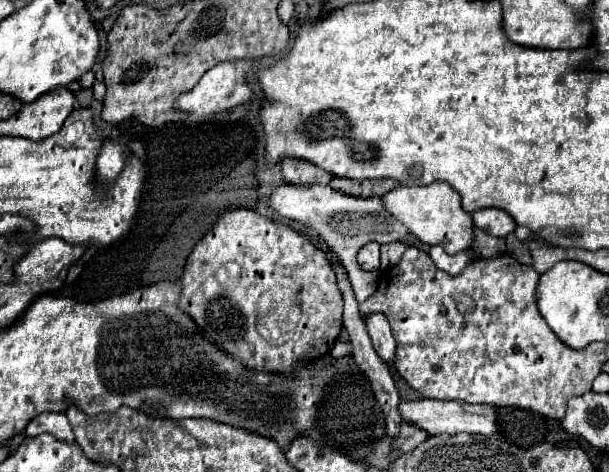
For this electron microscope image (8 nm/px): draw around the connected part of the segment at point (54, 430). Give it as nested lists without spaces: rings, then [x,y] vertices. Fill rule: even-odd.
[[[42,413],[42,415],[34,417],[26,427],[26,435],[36,437],[40,433],[52,433],[58,439],[68,441],[68,443],[74,441],[74,435],[70,431],[70,423],[64,413]]]

